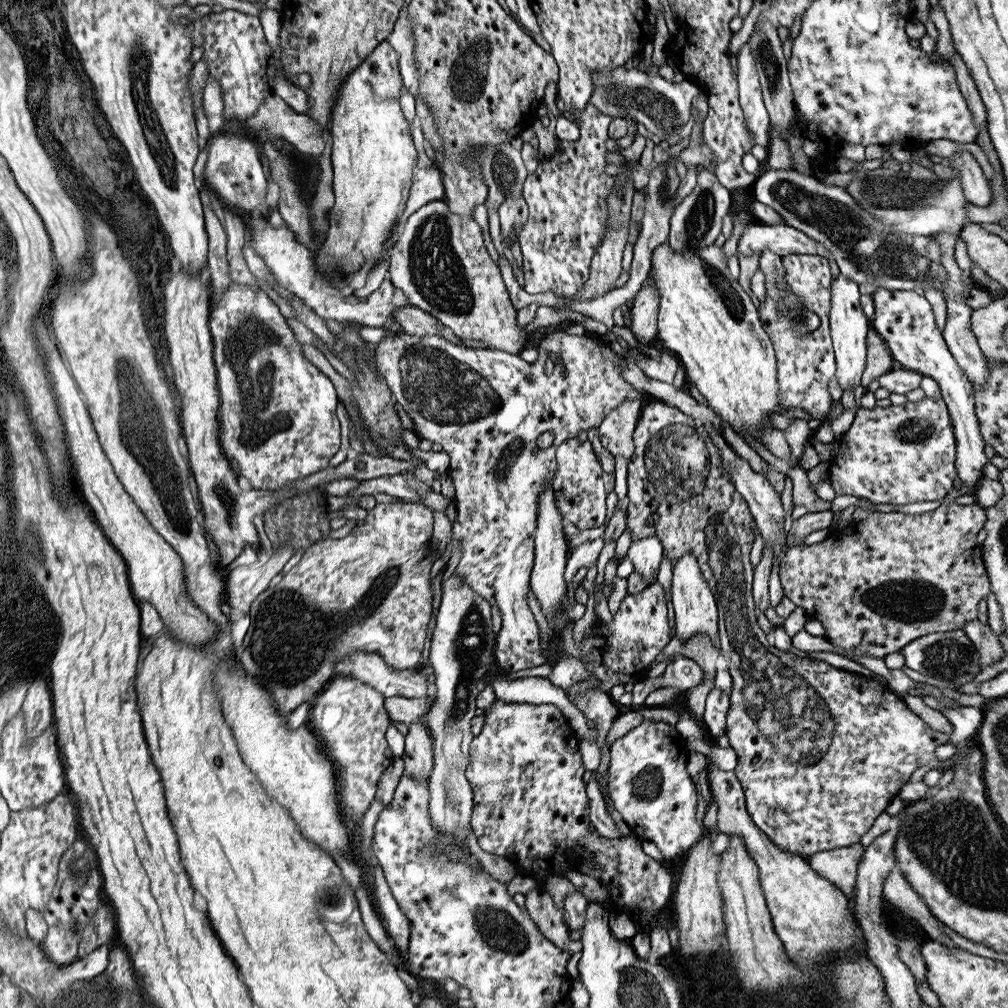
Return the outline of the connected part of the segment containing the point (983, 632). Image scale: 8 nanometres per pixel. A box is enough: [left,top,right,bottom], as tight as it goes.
[963,616,1003,668]

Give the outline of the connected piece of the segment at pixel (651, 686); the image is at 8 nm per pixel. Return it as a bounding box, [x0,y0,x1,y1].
[631,654,705,710]

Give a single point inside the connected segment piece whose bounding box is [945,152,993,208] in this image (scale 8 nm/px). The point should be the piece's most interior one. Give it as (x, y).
(976, 189)

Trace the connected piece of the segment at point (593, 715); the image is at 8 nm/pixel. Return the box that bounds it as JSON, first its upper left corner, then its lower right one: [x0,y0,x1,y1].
[575,692,623,752]

